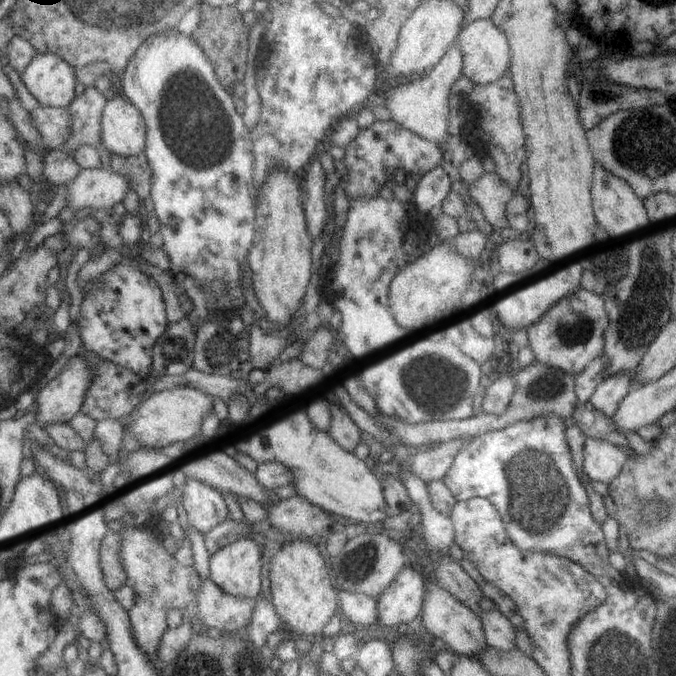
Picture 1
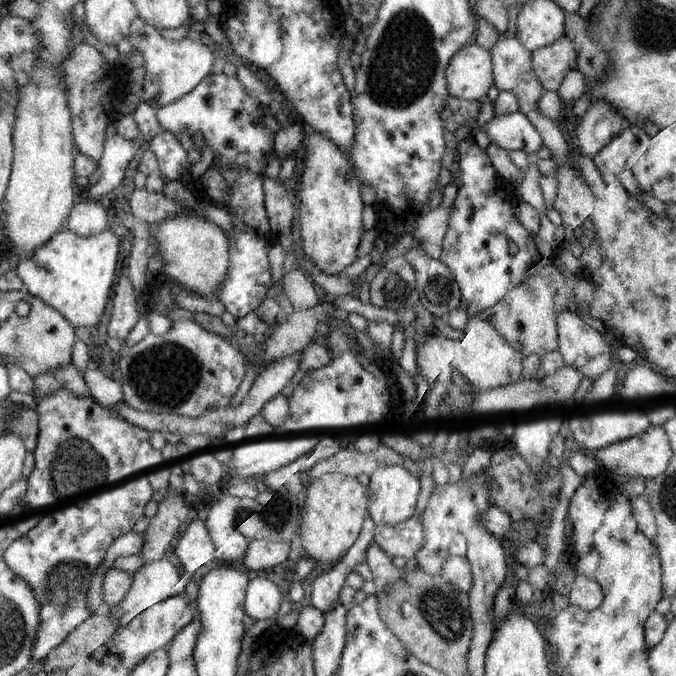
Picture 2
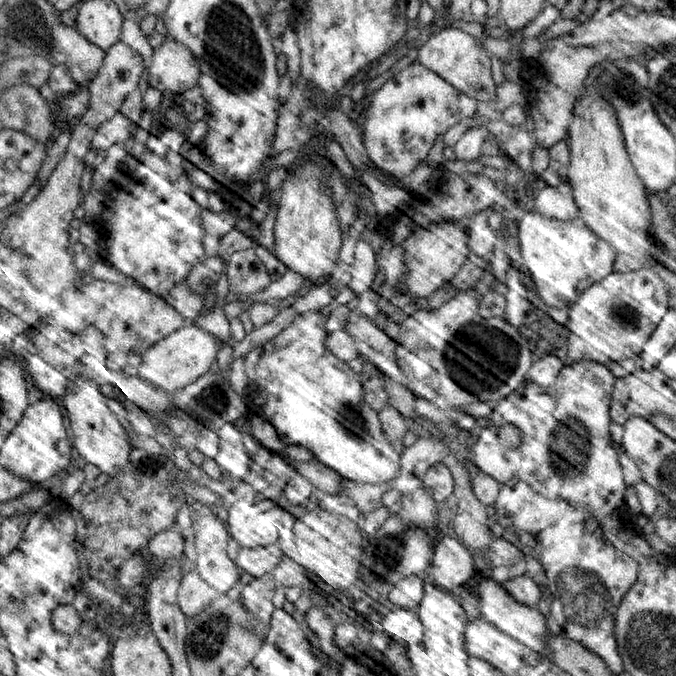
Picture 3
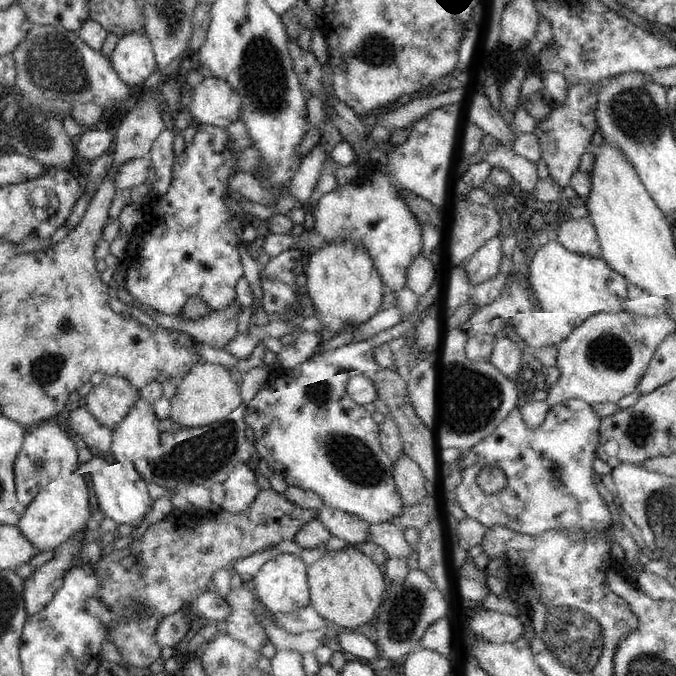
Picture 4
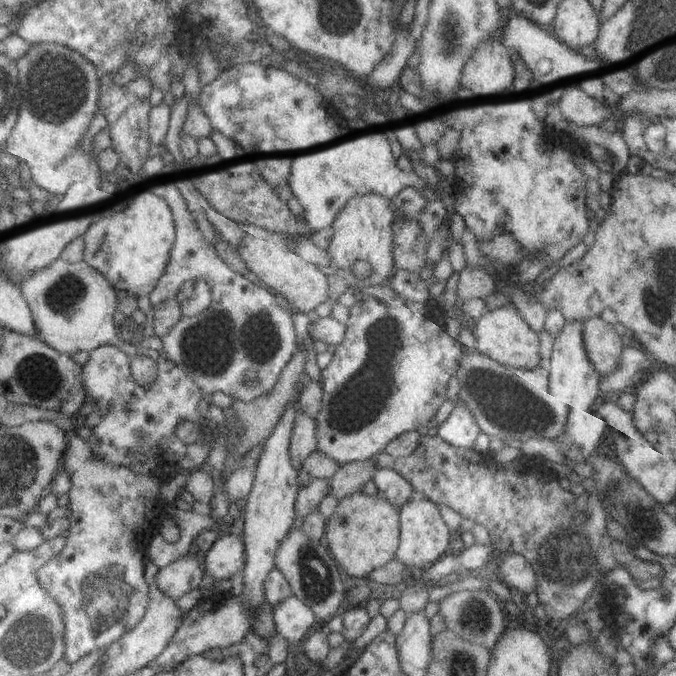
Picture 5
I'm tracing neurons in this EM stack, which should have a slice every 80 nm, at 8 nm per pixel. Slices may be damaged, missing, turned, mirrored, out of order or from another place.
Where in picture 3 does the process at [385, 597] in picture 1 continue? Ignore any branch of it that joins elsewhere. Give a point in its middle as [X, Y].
[452, 566]

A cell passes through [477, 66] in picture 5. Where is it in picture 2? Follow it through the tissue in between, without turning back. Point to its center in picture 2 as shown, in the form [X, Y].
[469, 75]

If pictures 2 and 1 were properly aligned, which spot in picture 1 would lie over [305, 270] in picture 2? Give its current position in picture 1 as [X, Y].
[308, 331]

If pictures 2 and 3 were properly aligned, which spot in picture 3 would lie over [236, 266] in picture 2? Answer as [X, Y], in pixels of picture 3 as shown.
[405, 254]

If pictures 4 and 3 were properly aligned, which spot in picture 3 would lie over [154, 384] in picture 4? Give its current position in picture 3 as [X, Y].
[118, 348]

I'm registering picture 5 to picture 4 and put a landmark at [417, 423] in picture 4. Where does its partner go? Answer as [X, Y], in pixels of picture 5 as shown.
[288, 368]

